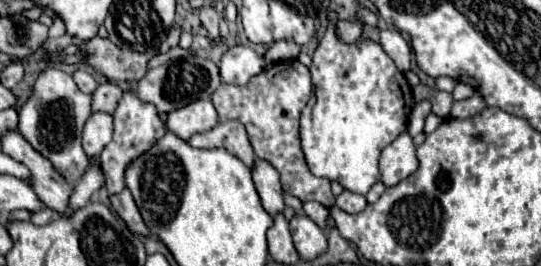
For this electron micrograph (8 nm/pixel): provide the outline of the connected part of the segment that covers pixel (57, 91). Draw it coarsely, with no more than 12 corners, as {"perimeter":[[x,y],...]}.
{"perimeter":[[57,67],[39,73],[17,131],[69,183],[89,157],[93,97]]}

